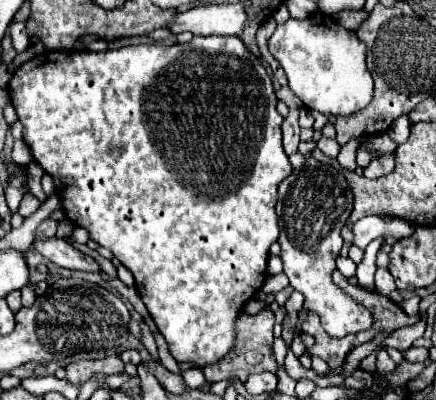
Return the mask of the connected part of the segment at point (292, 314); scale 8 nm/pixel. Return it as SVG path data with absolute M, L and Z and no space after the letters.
M292 292L288 300L286 301L287 315L283 321L283 325L287 325L292 329L295 328L298 320L299 312L303 308L304 296L300 292Z

